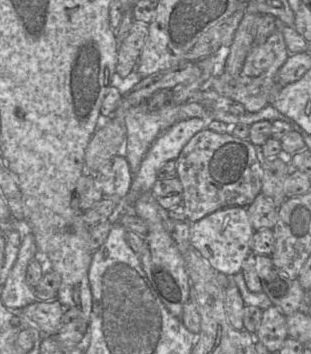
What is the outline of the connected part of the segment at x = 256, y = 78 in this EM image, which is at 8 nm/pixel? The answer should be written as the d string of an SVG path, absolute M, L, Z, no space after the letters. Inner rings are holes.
M278 29L264 43L255 46L249 52L238 77L232 77L225 71L219 75L212 75L202 84L200 90L213 91L221 97L237 101L245 107L247 112L258 112L269 104L269 93L275 76L289 55L283 33Z

